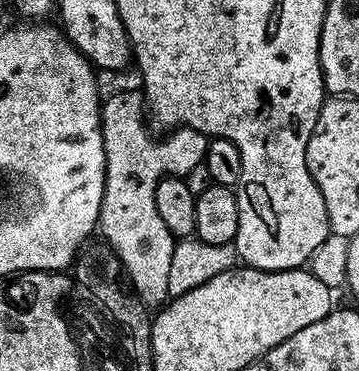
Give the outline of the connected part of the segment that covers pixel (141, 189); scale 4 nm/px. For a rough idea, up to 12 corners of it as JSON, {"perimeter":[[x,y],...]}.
{"perimeter":[[143,92],[103,102],[103,240],[145,305],[169,300],[174,238],[164,176],[202,165],[210,139],[155,141]]}

